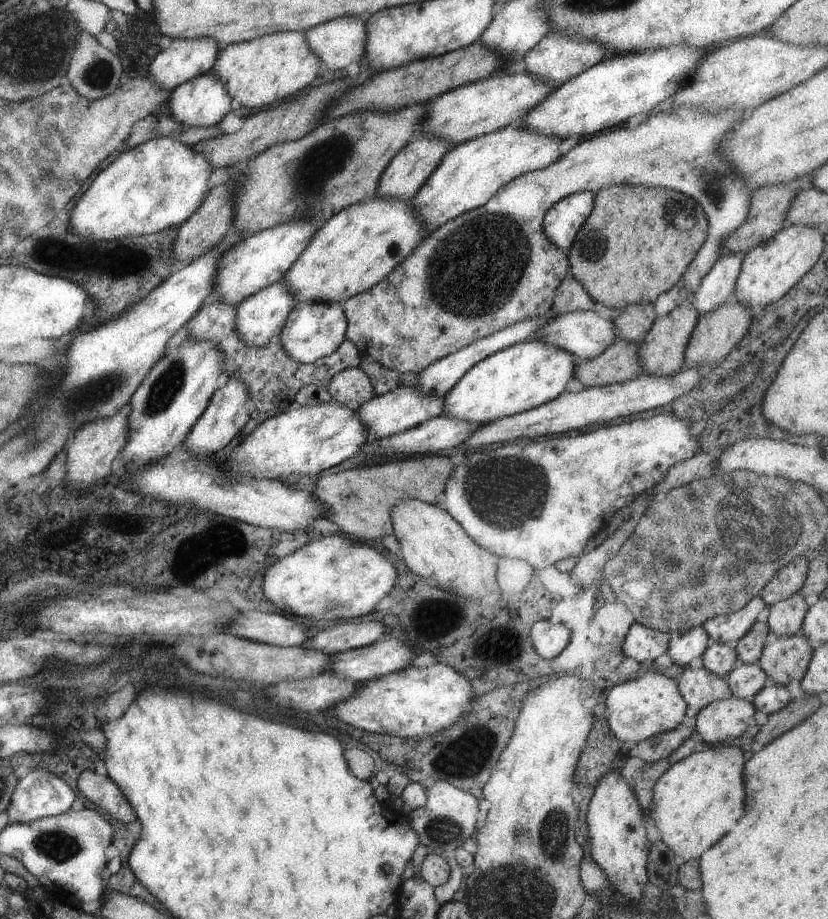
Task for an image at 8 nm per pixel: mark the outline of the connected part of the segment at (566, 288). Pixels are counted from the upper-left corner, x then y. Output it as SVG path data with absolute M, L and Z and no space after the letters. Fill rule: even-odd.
M568 274L556 288L552 308L557 313L593 311L593 303L581 283Z

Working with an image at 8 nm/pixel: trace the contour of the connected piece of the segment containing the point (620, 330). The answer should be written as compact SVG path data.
M635 303L620 309L620 315L612 322L619 339L639 344L655 320L653 303Z

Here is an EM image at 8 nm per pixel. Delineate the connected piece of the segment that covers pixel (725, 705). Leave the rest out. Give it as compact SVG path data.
M731 695L711 701L694 716L695 731L703 742L715 744L724 738L735 738L755 724L752 701Z

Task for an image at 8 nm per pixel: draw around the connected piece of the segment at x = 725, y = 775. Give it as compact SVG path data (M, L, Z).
M737 747L709 748L694 752L672 764L657 780L652 788L648 811L643 812L645 820L653 820L655 828L661 834L660 840L675 856L681 856L684 861L697 860L701 852L705 852L715 840L727 834L743 814L743 752Z

